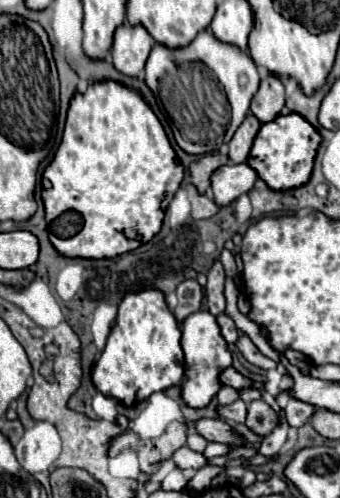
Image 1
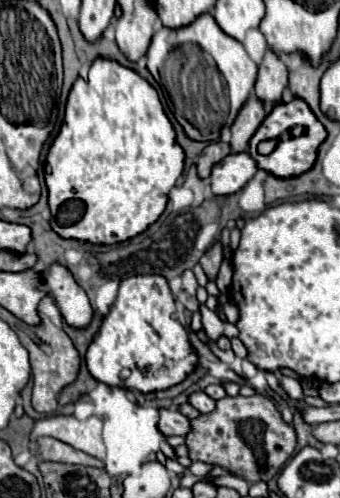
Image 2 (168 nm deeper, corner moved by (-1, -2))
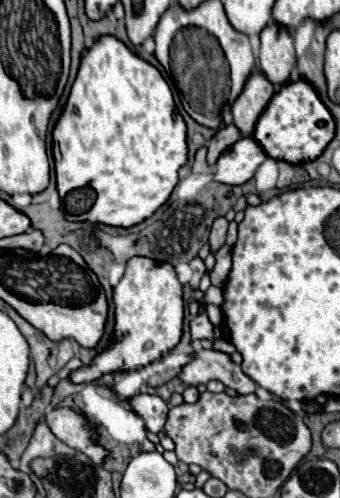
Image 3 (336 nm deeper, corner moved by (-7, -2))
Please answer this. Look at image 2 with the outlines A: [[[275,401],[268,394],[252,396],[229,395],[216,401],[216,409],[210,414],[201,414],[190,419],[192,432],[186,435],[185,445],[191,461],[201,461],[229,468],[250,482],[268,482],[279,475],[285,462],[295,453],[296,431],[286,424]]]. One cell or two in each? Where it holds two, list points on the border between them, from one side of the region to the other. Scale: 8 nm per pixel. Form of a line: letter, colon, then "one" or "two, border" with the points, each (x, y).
A: one

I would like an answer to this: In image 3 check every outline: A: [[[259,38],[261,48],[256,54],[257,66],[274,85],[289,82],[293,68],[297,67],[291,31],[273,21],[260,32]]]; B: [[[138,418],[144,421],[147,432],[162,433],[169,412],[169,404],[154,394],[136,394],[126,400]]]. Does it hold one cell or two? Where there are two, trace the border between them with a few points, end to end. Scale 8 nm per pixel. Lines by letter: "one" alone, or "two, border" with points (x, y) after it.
A: one
B: one

